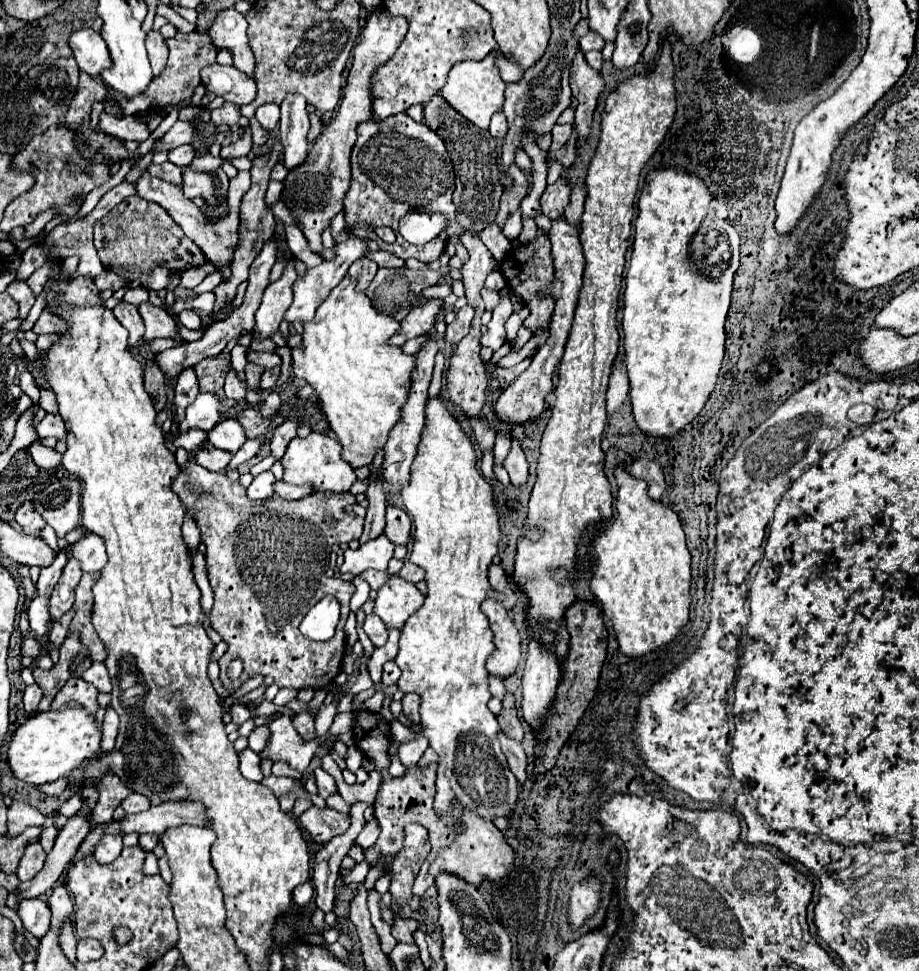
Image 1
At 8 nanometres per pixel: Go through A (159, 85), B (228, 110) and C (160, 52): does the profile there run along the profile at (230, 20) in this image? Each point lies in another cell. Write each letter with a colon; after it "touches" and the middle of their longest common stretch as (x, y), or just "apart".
A: touches (212, 42)
B: apart
C: apart

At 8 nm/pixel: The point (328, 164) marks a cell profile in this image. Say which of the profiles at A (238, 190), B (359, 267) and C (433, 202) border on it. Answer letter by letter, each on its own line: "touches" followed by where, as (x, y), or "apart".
A: apart
B: apart
C: touches (350, 161)

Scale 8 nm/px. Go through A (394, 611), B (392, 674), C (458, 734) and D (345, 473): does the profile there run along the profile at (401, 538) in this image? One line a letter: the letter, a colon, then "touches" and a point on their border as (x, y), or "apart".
A: apart
B: apart
C: touches (408, 517)
D: apart

